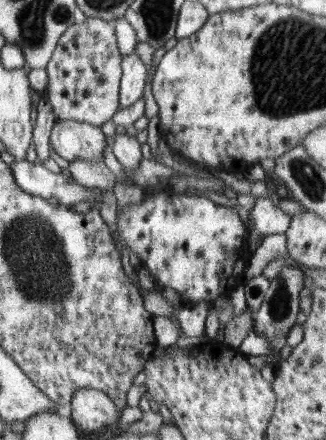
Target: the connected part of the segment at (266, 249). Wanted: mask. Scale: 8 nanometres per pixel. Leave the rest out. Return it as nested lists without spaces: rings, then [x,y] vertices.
[[[285,234],[266,235],[261,241],[262,245],[255,250],[252,256],[249,256],[250,263],[245,267],[244,274],[248,280],[260,275],[263,268],[270,262],[286,260],[289,257]]]

